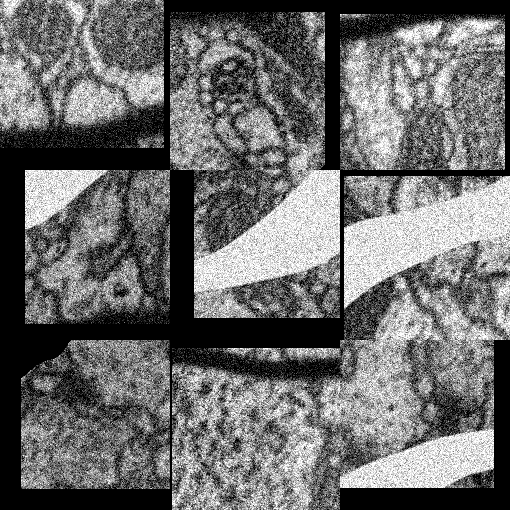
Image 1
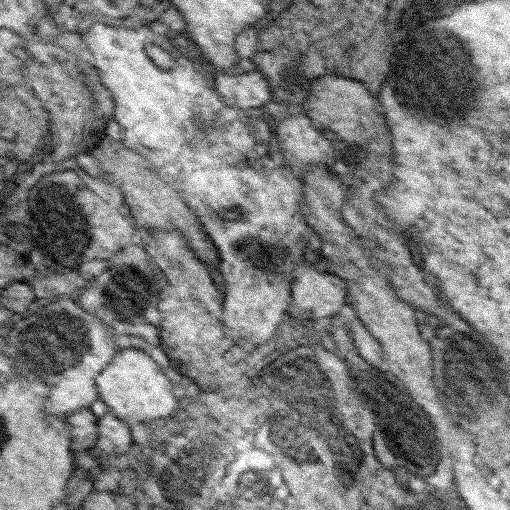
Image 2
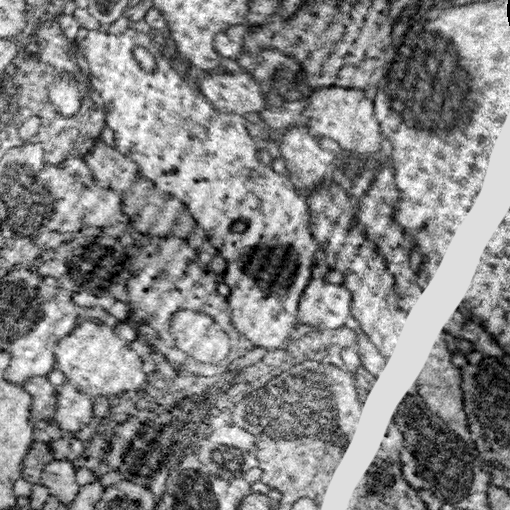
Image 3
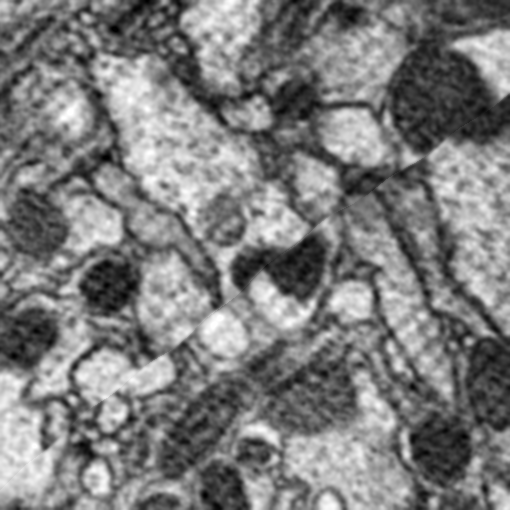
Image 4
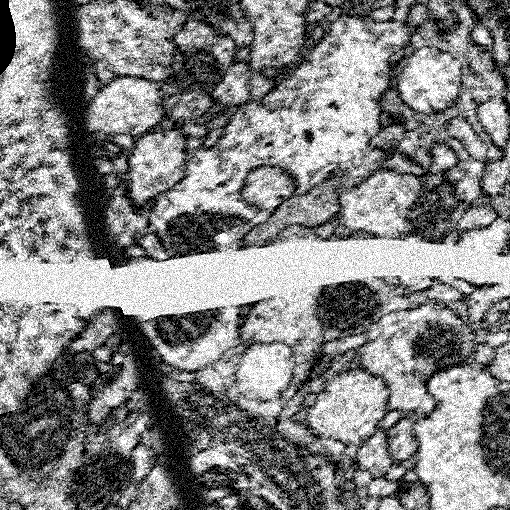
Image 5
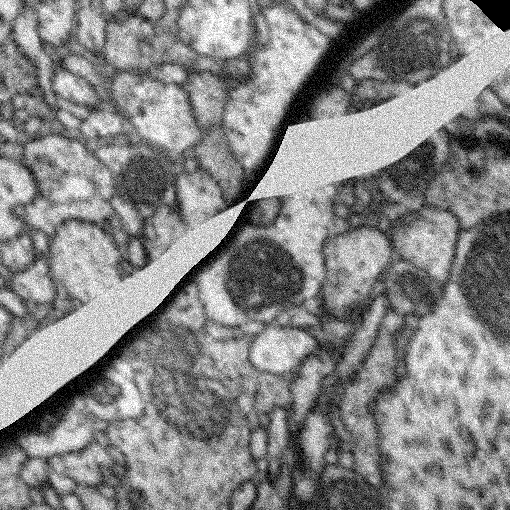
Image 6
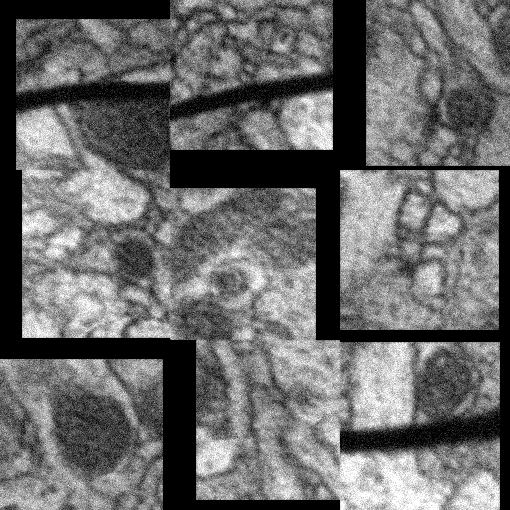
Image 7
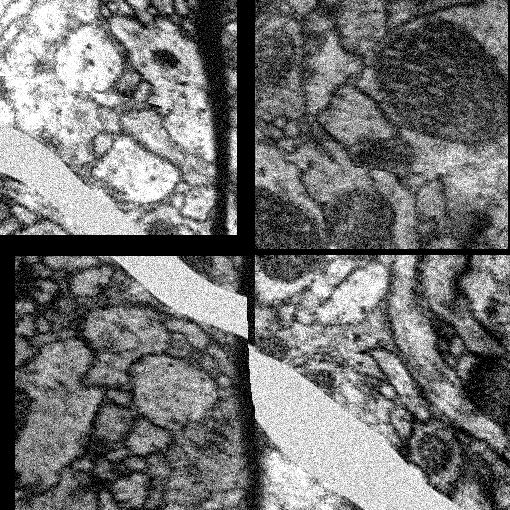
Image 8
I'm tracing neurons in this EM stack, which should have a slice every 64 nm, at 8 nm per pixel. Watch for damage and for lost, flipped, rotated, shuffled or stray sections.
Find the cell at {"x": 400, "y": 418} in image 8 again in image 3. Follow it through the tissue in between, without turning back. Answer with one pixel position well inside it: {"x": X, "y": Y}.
{"x": 409, "y": 467}

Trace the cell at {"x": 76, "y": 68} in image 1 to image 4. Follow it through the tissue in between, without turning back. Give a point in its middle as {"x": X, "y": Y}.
{"x": 105, "y": 337}

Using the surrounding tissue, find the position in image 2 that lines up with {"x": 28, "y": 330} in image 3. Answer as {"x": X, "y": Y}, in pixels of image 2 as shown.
{"x": 73, "y": 361}

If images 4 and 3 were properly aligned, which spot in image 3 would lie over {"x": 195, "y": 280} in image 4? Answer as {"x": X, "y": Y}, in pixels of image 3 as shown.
{"x": 201, "y": 268}

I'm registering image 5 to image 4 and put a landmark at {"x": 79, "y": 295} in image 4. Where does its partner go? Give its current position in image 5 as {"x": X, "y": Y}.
{"x": 384, "y": 311}

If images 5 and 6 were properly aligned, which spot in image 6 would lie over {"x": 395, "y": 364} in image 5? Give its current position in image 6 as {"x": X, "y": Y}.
{"x": 67, "y": 202}

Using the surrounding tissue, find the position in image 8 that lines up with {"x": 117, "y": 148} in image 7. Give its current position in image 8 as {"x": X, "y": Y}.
{"x": 438, "y": 122}

